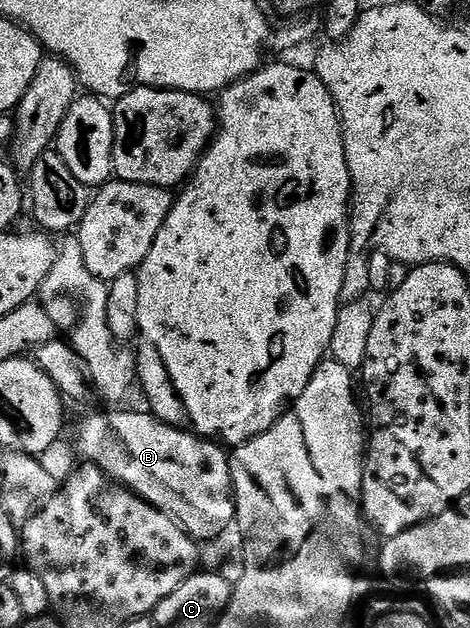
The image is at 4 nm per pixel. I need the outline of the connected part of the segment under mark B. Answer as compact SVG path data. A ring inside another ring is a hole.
M125 408L110 409L113 410L110 414L87 415L77 430L76 453L80 457L82 454L86 463L100 468L118 486L126 486L143 501L157 506L164 514L170 514L198 543L205 544L212 538L219 537L235 518L235 495L233 478L229 474L229 454L218 443L200 438L198 434L191 434L187 430L180 430L177 426L169 426L154 418L152 413L136 414L133 410L121 409Z

